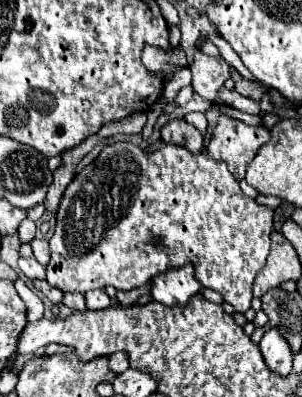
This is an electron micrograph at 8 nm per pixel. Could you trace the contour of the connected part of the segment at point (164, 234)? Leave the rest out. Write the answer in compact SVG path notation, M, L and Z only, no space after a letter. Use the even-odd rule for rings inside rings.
M114 142L110 146L106 146L100 156L88 164L82 172L76 174L76 178L68 184L60 206L58 206L58 222L56 222L56 230L52 236L52 250L50 250L50 262L46 266L46 280L50 286L62 290L62 292L80 292L84 294L86 290L80 290L80 286L92 286L92 288L104 288L104 286L114 286L116 290L132 290L138 286L144 286L150 278L154 278L156 274L168 270L170 266L180 266L180 264L192 264L194 272L196 272L196 280L206 286L212 288L216 292L220 292L224 296L224 300L228 304L234 306L236 312L246 312L250 308L250 300L252 300L252 282L258 274L258 270L264 266L266 256L270 252L270 232L272 232L272 214L274 210L268 206L260 206L256 204L252 198L244 196L238 180L230 174L230 170L226 168L226 162L222 160L214 160L210 158L206 152L190 152L186 146L176 146L176 144L164 144L154 142L148 146L148 150L142 150L140 146L132 144L132 142ZM152 238L156 238L160 244L154 244Z

